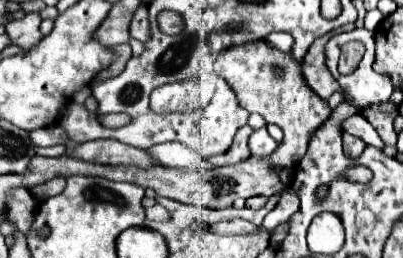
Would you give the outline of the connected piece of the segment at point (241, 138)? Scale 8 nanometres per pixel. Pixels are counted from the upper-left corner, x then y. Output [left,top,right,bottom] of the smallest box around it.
[209,126,253,166]

